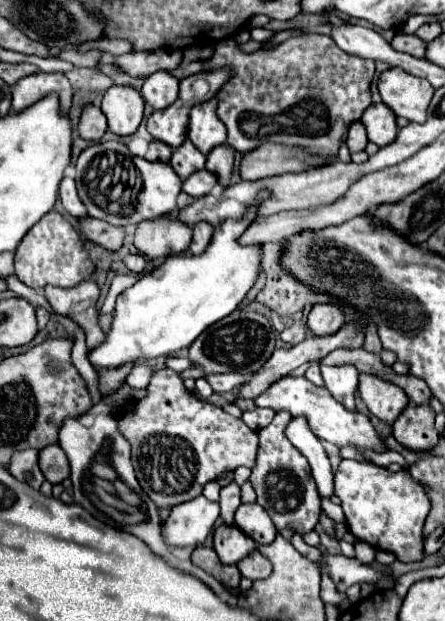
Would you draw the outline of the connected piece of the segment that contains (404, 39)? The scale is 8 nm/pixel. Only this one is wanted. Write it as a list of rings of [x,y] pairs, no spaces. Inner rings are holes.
[[[398,33],[392,39],[392,47],[396,51],[404,51],[414,57],[424,57],[424,51],[426,51],[426,43],[422,39],[418,39],[416,35],[402,35],[402,33]]]

